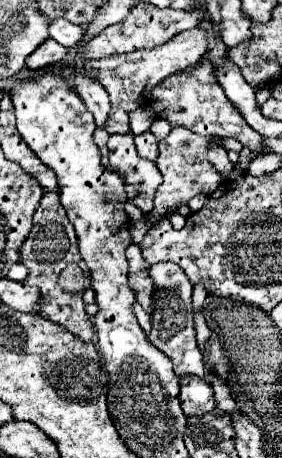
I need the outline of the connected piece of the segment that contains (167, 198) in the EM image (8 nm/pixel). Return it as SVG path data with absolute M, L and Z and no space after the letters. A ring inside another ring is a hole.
M174 126L170 130L170 134L164 140L158 142L160 156L156 160L156 166L160 170L164 182L156 190L154 208L152 208L150 214L146 214L148 218L156 218L160 214L170 214L178 206L188 204L188 200L192 196L196 196L200 192L206 195L211 194L222 184L222 177L216 172L216 168L208 162L208 156L206 156L210 144L222 146L222 138L218 138L218 136L198 136L184 126Z

